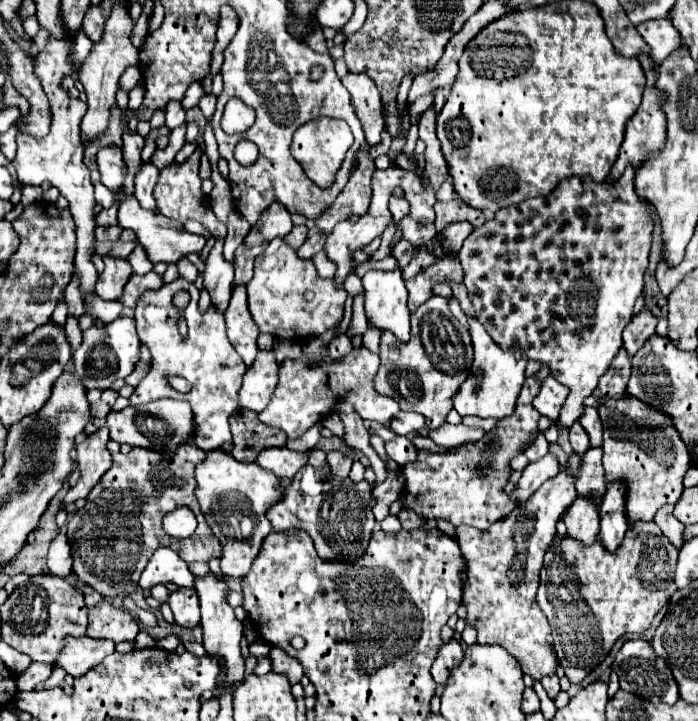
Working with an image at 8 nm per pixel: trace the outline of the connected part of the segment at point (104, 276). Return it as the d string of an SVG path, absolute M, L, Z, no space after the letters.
M104 256L104 264L106 268L96 282L96 294L104 300L118 300L124 284L132 274L132 266L126 258L114 258L114 256Z

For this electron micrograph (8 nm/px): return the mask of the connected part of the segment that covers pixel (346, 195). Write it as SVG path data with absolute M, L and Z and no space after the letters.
M362 152L358 158L358 168L350 176L342 194L338 194L334 204L316 218L316 226L318 230L322 230L322 234L330 234L330 230L342 218L348 218L352 214L364 214L368 210L370 194L372 194L370 178L374 168L376 168L374 160L368 156L368 152Z

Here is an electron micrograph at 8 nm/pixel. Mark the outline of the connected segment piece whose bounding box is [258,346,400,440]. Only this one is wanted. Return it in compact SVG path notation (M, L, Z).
M352 346L350 354L338 360L330 360L330 350L324 348L324 354L316 356L316 364L310 366L312 358L302 356L300 360L284 360L278 372L278 386L266 406L258 414L258 418L274 428L280 428L286 432L288 440L300 438L310 426L318 424L324 416L334 412L336 404L344 398L344 404L350 404L360 418L364 420L376 420L386 422L392 420L400 406L392 398L380 396L374 392L374 374L378 370L378 356L370 352L366 346Z

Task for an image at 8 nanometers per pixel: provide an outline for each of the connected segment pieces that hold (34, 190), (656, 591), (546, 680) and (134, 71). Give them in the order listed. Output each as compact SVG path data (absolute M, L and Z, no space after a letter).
M25 185L22 187L21 203L26 207L42 199L43 190L40 186Z
M654 520L632 522L626 530L622 544L614 552L608 552L600 540L586 546L570 536L564 536L560 544L550 544L544 556L536 600L552 626L554 648L570 682L582 682L584 676L608 656L610 648L622 634L644 632L652 624L658 610L672 596L672 592L676 592L676 558L678 548L662 534L662 530L658 530L658 524Z
M558 674L544 676L540 682L542 682L542 686L546 688L546 692L548 692L550 698L554 698L554 696L560 692L560 678L558 678Z
M130 68L130 70L126 70L122 76L120 76L120 88L124 90L124 92L130 92L136 84L138 84L138 80L142 78L142 74L140 74L140 68Z

